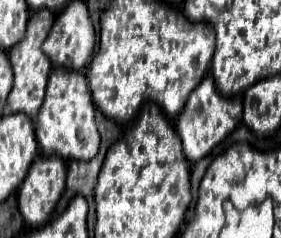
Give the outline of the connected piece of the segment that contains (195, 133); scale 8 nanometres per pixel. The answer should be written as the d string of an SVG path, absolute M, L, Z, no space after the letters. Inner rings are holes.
M206 75L202 79L202 83L196 87L196 91L192 91L186 107L182 109L182 113L178 115L178 123L176 123L176 131L180 135L182 141L182 149L184 155L190 163L200 161L202 157L206 157L218 143L222 143L238 125L242 115L242 99L240 97L224 97L216 91L216 85L212 83L212 77Z

